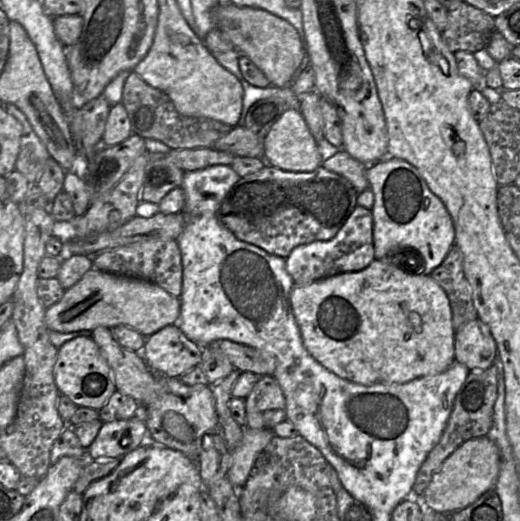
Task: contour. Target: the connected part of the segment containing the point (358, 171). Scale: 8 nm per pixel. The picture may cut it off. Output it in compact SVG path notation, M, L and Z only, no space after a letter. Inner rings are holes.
M340 151L330 157L322 163L322 166L350 181L358 194L370 187L366 177L368 165L354 159L345 151Z

